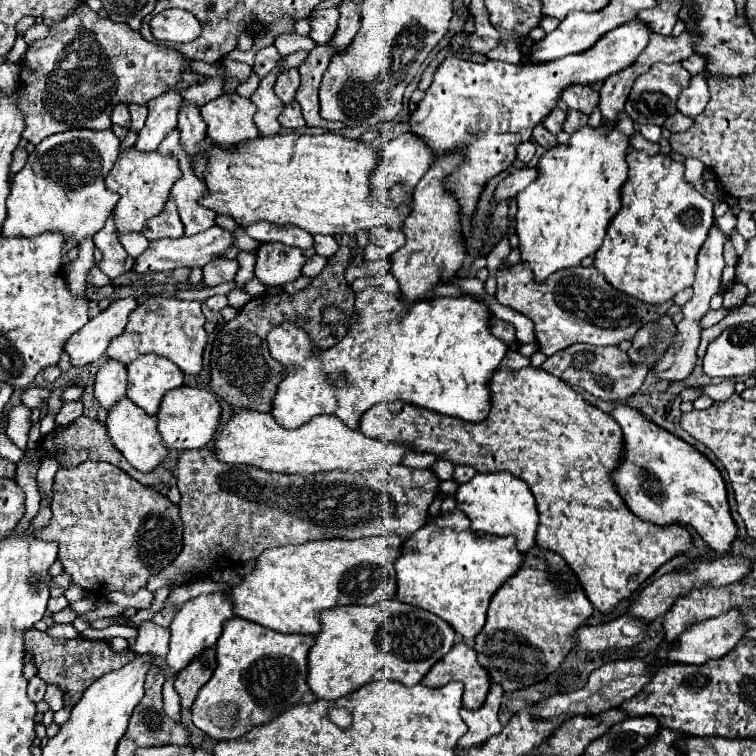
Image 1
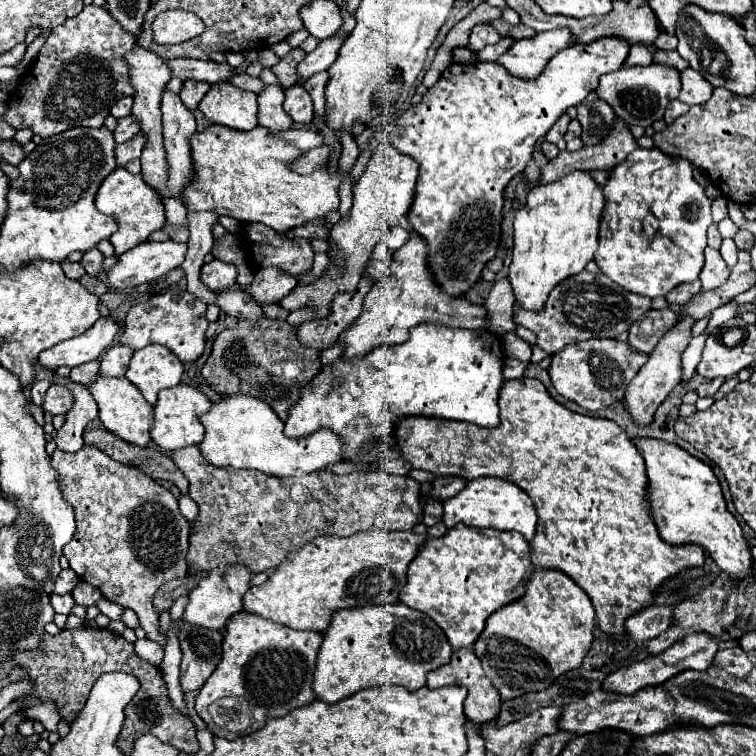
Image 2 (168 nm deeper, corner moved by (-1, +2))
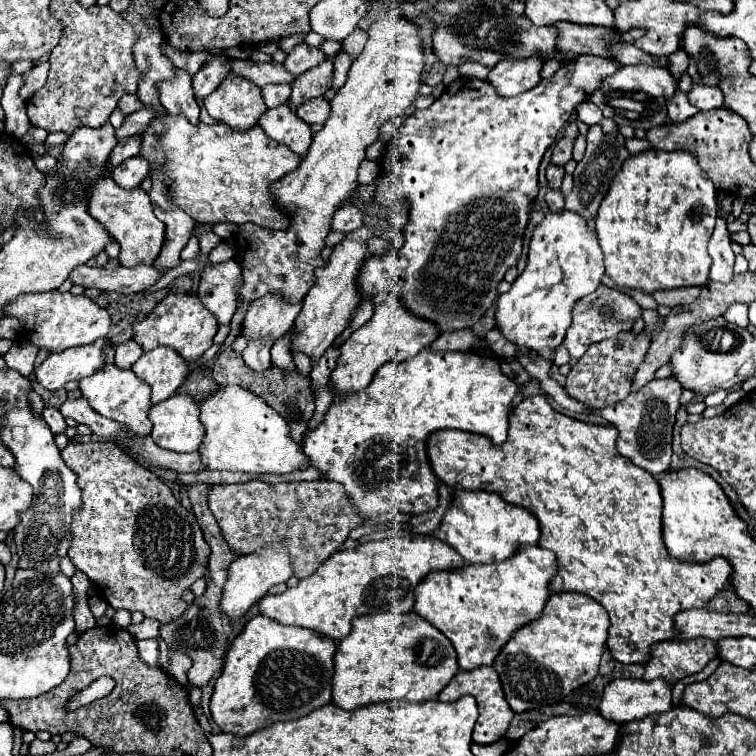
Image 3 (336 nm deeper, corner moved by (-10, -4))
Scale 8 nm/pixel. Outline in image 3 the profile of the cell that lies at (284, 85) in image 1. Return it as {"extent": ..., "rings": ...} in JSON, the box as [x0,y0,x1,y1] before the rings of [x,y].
{"extent":[284,42,326,76],"rings":[[[302,42],[302,44],[294,46],[294,50],[288,52],[288,56],[284,60],[284,66],[292,74],[300,76],[306,70],[318,66],[322,60],[326,60],[326,56],[324,56],[324,52],[320,48],[314,48],[314,46],[308,46],[306,42]]]}

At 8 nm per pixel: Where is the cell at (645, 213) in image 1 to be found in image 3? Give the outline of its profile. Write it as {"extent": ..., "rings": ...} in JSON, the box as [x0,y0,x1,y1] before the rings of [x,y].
{"extent":[596,148,716,294],"rings":[[[650,148],[628,156],[620,172],[614,176],[596,216],[596,236],[604,254],[606,274],[616,284],[640,288],[646,294],[684,286],[704,286],[712,264],[706,246],[714,230],[716,214],[716,188],[694,154],[686,150],[662,152]]]}

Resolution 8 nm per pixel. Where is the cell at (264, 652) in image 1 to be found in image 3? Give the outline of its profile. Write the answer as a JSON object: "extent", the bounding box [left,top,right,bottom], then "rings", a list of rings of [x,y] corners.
{"extent":[210,616,336,736],"rings":[[[254,616],[242,630],[240,636],[234,638],[228,654],[226,654],[226,660],[224,660],[224,668],[222,668],[222,676],[216,680],[214,684],[214,694],[212,694],[212,700],[210,700],[210,714],[212,714],[212,720],[222,728],[222,732],[228,732],[228,734],[236,734],[236,736],[248,736],[250,732],[256,732],[258,728],[266,728],[278,720],[298,720],[300,716],[306,716],[308,712],[320,708],[320,706],[326,706],[330,704],[332,700],[332,674],[334,674],[334,654],[336,654],[336,642],[332,638],[326,638],[322,634],[316,634],[314,630],[308,630],[308,628],[298,628],[298,626],[282,626],[278,624],[276,620],[268,618],[268,616]]]}

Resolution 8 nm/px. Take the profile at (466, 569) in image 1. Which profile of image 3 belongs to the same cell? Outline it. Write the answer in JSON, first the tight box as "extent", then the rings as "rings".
{"extent":[414,546,558,670],"rings":[[[526,546],[512,558],[500,564],[466,564],[454,572],[432,572],[414,588],[414,612],[434,624],[456,648],[458,664],[462,670],[474,670],[480,666],[492,666],[498,650],[512,638],[514,630],[536,620],[546,600],[550,598],[548,584],[558,570],[556,556],[540,546]]]}

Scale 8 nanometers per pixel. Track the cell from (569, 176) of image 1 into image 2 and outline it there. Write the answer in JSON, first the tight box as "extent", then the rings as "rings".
{"extent":[509,170,605,310],"rings":[[[571,170],[563,178],[535,186],[527,194],[527,202],[515,214],[513,262],[509,266],[509,282],[515,300],[527,310],[539,310],[549,292],[567,276],[585,268],[599,244],[599,224],[605,208],[603,186],[587,170]]]}

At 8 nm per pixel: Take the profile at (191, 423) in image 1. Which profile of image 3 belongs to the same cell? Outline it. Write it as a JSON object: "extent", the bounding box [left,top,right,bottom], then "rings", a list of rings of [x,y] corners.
{"extent":[150,394,204,452],"rings":[[[174,394],[170,398],[166,398],[164,402],[156,404],[150,408],[150,420],[154,424],[152,428],[152,440],[172,452],[196,452],[202,444],[204,438],[204,426],[198,420],[198,404],[194,402],[194,398],[184,396],[184,394]]]}

